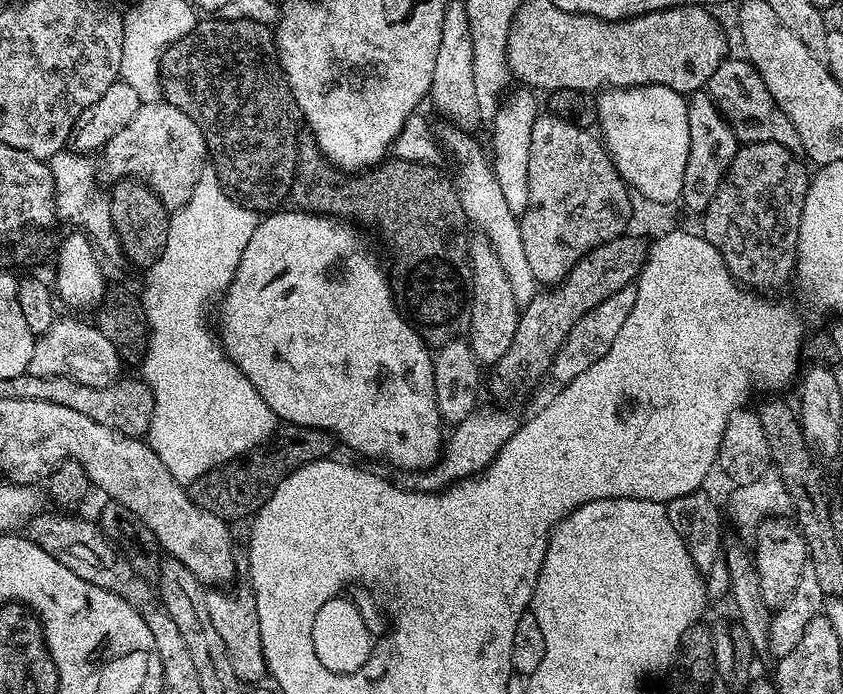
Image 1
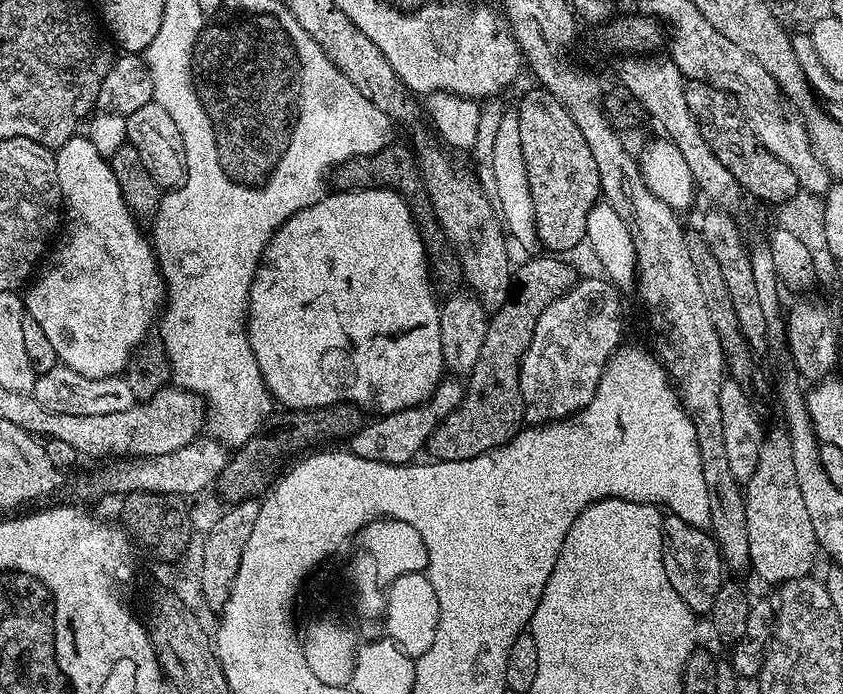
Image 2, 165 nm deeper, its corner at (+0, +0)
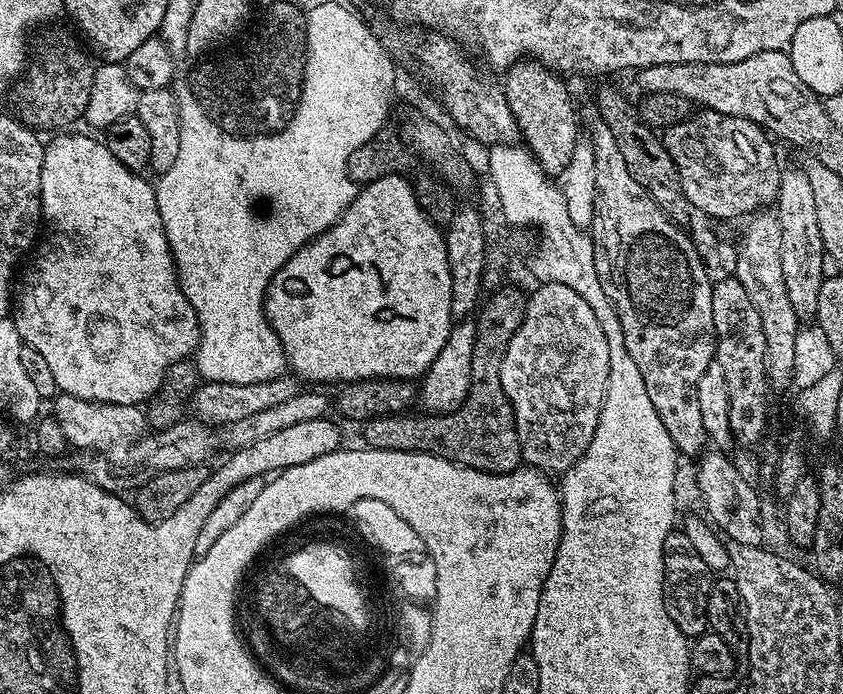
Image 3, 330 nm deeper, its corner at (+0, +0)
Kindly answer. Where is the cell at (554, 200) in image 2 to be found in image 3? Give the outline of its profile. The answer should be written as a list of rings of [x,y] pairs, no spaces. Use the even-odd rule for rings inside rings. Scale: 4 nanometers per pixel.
[[[516,64],[509,69],[510,76],[508,81],[503,81],[502,87],[520,127],[523,143],[549,177],[556,178],[567,168],[570,154],[574,154],[574,146],[582,132],[581,125],[580,128],[576,125],[576,108],[572,105],[567,86],[557,73],[543,65],[522,65]]]

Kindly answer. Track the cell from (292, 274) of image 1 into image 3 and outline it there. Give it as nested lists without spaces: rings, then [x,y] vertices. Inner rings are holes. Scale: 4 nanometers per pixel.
[[[403,175],[378,178],[363,185],[357,191],[354,202],[342,214],[334,226],[330,226],[321,236],[315,236],[308,244],[291,256],[274,274],[268,292],[264,296],[264,313],[278,338],[288,359],[288,367],[301,381],[309,380],[312,386],[328,386],[335,380],[341,385],[355,384],[358,380],[410,380],[423,377],[428,367],[438,358],[438,350],[446,346],[446,338],[452,333],[452,295],[450,294],[450,262],[446,254],[446,242],[441,229],[421,210],[416,201],[416,190],[411,183],[404,181]]]

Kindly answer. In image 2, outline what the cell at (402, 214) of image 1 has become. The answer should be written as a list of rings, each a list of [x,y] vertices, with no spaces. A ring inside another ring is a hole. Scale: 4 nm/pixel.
[[[389,142],[386,147],[379,148],[376,152],[365,152],[347,160],[345,164],[339,164],[334,172],[338,175],[341,185],[368,184],[372,188],[393,188],[395,192],[399,192],[407,202],[420,229],[421,236],[425,241],[431,242],[431,251],[433,253],[435,253],[434,251],[440,252],[441,258],[444,259],[444,264],[433,263],[431,265],[431,275],[437,281],[440,279],[444,284],[450,283],[451,280],[459,281],[461,279],[462,273],[456,252],[448,243],[448,239],[444,237],[444,231],[440,229],[440,224],[436,221],[432,203],[424,189],[424,179],[420,177],[420,165],[417,164],[413,149],[409,145],[407,148],[404,144]]]

